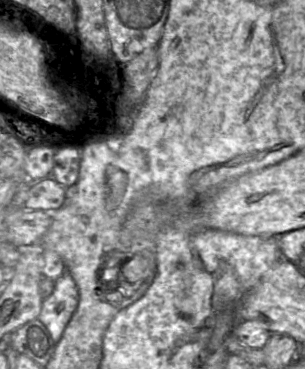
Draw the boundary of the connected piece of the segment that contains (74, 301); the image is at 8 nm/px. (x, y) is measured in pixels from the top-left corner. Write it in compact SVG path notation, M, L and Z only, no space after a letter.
M66 272L55 281L51 295L43 300L39 321L47 328L52 340L57 343L79 303L75 281Z

